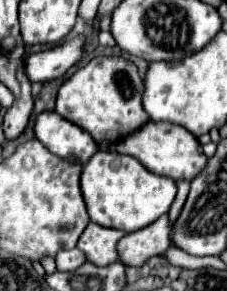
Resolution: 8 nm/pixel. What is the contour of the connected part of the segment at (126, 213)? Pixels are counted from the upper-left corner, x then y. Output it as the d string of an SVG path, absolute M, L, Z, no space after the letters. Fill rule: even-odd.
M97 151L83 165L81 191L93 223L133 233L155 223L161 215L169 213L171 203L177 195L177 185L169 177L151 173L141 165L139 159L131 155L121 155L117 151Z

